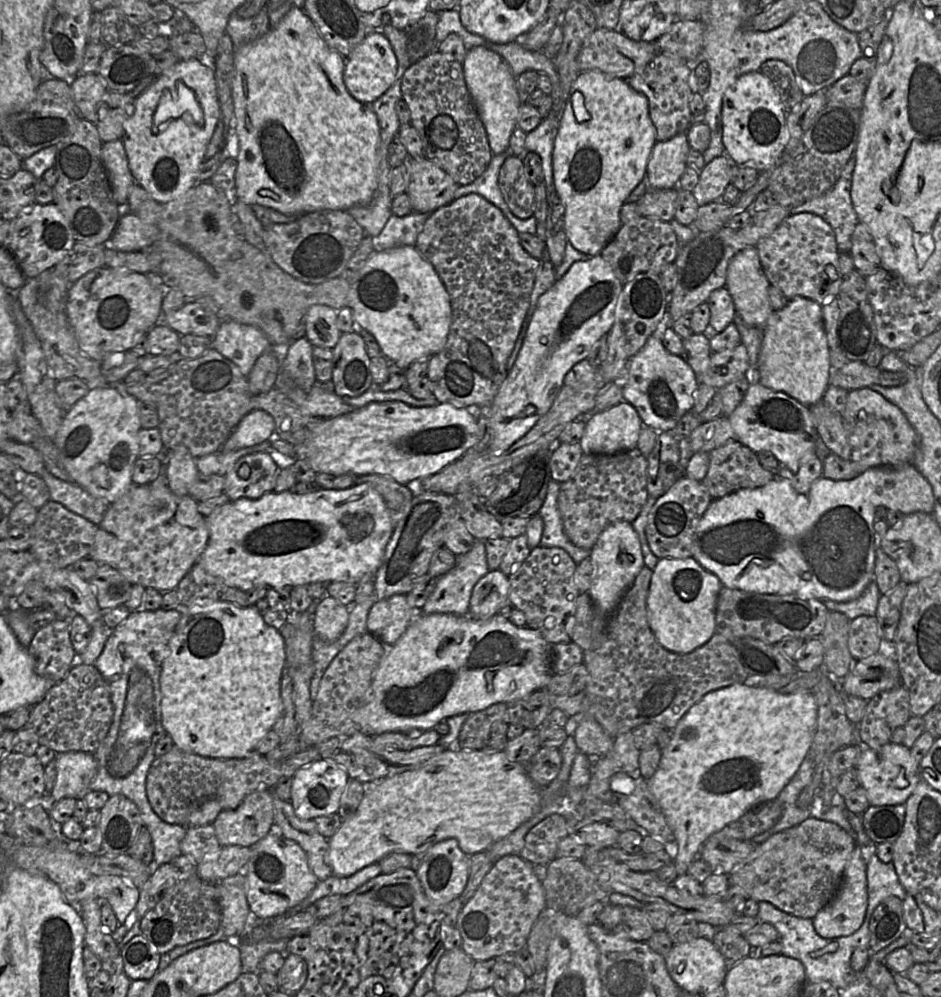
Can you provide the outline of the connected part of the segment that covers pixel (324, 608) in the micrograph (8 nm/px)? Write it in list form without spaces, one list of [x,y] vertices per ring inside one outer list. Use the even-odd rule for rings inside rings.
[[[325,595],[314,610],[315,636],[327,643],[336,641],[347,627],[349,609],[330,595]]]

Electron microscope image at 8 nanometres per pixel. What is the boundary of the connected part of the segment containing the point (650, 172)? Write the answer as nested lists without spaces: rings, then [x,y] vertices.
[[[679,133],[665,141],[657,141],[647,163],[648,187],[654,189],[676,187],[687,166],[689,149],[686,133]]]

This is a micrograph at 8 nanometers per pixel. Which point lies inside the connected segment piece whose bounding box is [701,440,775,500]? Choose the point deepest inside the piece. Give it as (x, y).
(733, 466)

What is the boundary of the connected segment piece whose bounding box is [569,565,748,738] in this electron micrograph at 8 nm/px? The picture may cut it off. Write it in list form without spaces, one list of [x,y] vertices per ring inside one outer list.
[[[643,566],[626,590],[608,620],[603,641],[593,644],[591,622],[593,601],[588,592],[576,599],[575,623],[571,641],[584,652],[589,681],[581,715],[593,717],[612,737],[648,723],[673,730],[687,711],[707,693],[741,684],[748,678],[734,645],[714,634],[703,646],[688,654],[677,654],[662,647],[648,624],[647,597],[653,570]]]

